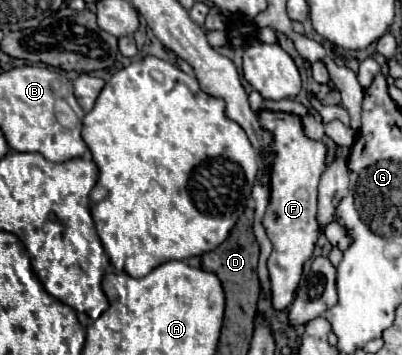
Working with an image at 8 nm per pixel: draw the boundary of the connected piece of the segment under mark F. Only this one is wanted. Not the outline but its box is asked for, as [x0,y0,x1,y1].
[258,111,326,309]

